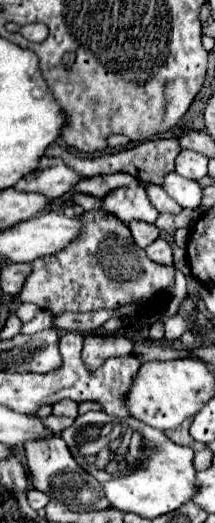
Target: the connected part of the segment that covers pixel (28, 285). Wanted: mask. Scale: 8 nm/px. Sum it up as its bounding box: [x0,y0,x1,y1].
[19,210,175,316]

